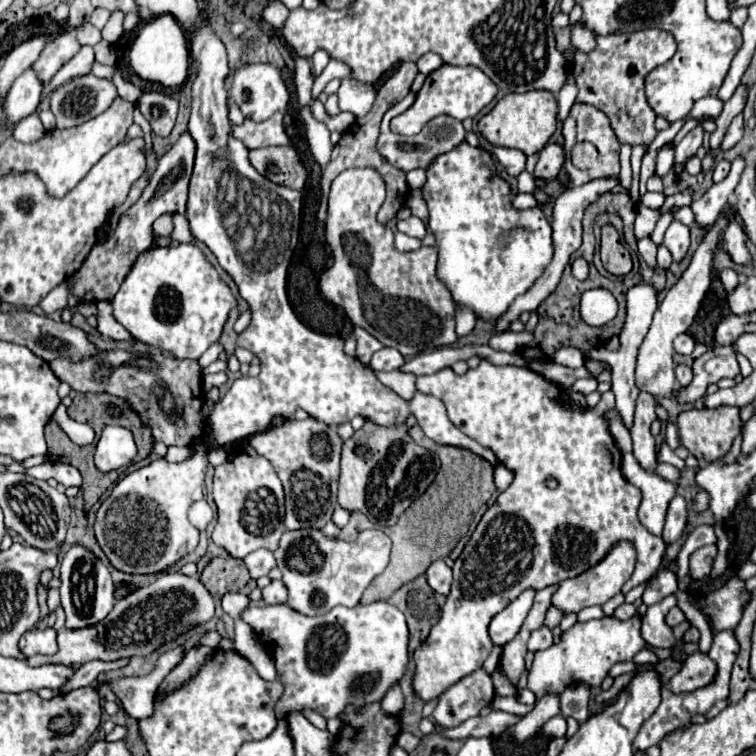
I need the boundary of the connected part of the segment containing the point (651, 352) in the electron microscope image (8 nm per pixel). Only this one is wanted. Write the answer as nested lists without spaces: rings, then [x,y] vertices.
[[[730,205],[724,209],[724,213],[718,217],[716,225],[712,225],[712,229],[706,231],[704,239],[700,241],[698,249],[692,255],[692,261],[688,265],[688,269],[682,273],[682,277],[676,281],[676,285],[672,285],[666,293],[666,297],[662,299],[662,303],[658,305],[656,313],[654,313],[654,321],[648,329],[648,335],[644,337],[644,343],[640,345],[638,351],[638,363],[636,363],[636,387],[642,391],[652,393],[654,397],[668,397],[674,391],[674,365],[672,365],[672,357],[674,357],[674,347],[672,341],[674,337],[678,337],[680,333],[686,333],[688,327],[694,323],[694,317],[700,309],[700,303],[710,287],[712,281],[712,265],[714,265],[714,257],[716,251],[720,247],[722,235],[724,235],[724,225],[728,225],[728,221],[734,221],[736,217],[736,207]]]

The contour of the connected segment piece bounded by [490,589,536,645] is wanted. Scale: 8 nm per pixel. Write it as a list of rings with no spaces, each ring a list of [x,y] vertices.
[[[526,589],[524,593],[520,593],[520,597],[516,597],[516,601],[512,601],[504,611],[500,611],[492,619],[490,639],[494,645],[506,645],[508,641],[512,641],[518,635],[526,615],[532,607],[534,595],[536,595],[534,589]]]

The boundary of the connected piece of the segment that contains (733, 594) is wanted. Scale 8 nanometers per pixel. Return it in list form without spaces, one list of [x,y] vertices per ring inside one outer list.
[[[730,579],[724,587],[712,591],[704,607],[704,615],[710,615],[712,631],[734,629],[742,617],[742,609],[748,599],[750,597],[744,593],[744,581],[740,579]]]

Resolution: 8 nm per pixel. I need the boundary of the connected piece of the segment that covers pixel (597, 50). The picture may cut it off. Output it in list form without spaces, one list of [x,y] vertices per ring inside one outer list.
[[[566,25],[556,31],[556,49],[572,51],[574,59],[570,61],[568,69],[574,75],[576,87],[578,87],[578,97],[576,103],[586,103],[594,105],[606,117],[610,119],[610,125],[620,139],[620,143],[630,143],[630,145],[644,145],[656,137],[656,127],[654,119],[656,113],[646,101],[644,95],[644,79],[646,75],[664,65],[676,51],[676,41],[668,31],[662,29],[642,29],[634,33],[612,33],[608,37],[596,35],[596,47],[592,51],[580,51],[572,45],[570,41],[572,35],[572,25]]]

